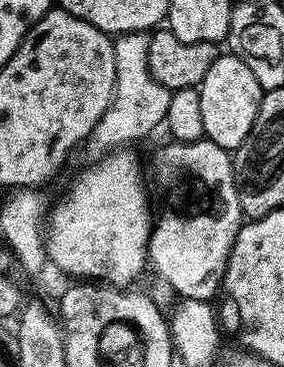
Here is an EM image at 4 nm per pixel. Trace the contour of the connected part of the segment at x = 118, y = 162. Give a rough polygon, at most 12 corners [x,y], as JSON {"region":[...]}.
{"region":[[98,160],[52,206],[48,260],[129,287],[149,265],[147,177]]}

